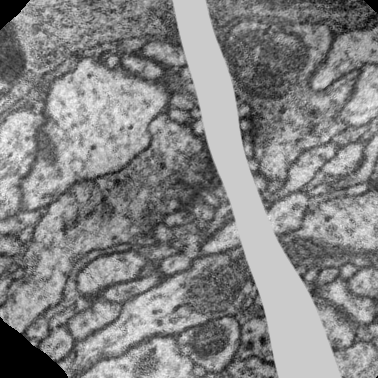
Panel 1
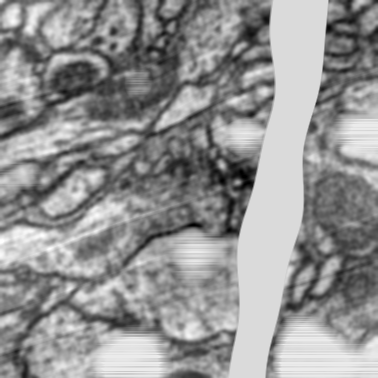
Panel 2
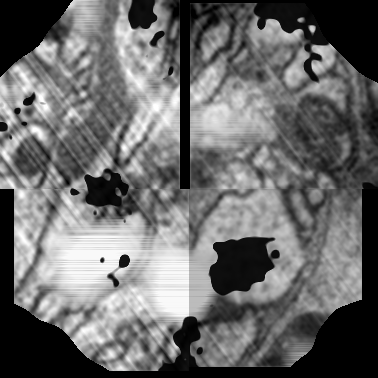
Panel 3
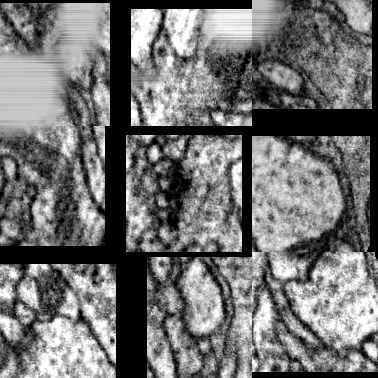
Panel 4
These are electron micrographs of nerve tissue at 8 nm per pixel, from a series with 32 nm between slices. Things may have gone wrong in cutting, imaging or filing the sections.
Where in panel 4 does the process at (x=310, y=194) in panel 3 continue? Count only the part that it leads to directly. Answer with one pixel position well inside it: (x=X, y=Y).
(x=284, y=79)

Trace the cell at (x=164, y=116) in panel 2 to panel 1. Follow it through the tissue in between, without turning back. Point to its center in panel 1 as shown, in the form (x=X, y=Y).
(x=284, y=215)

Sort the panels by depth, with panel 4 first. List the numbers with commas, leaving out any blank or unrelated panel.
4, 3, 1, 2

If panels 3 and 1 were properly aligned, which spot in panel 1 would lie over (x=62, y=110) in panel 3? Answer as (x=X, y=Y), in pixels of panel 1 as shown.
(x=252, y=310)

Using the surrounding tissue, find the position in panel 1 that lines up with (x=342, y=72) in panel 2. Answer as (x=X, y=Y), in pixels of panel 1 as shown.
(x=368, y=137)

